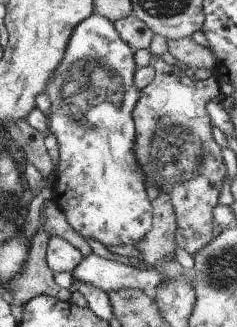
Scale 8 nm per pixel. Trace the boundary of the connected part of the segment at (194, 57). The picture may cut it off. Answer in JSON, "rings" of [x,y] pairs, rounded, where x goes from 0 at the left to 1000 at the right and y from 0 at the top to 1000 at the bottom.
{"rings":[[[781,113],[747,122],[705,119],[705,147],[713,165],[810,211],[857,208],[890,214],[911,196],[899,162],[869,144],[857,144],[806,113]]]}

